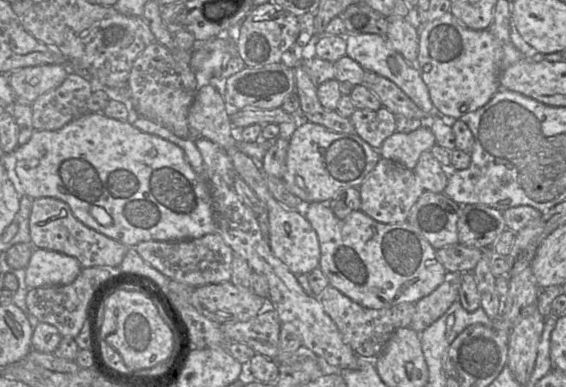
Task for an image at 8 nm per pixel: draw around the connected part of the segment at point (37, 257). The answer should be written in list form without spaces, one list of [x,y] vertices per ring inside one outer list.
[[[34,248],[26,266],[28,288],[59,286],[72,283],[82,267],[74,257],[53,250]]]

